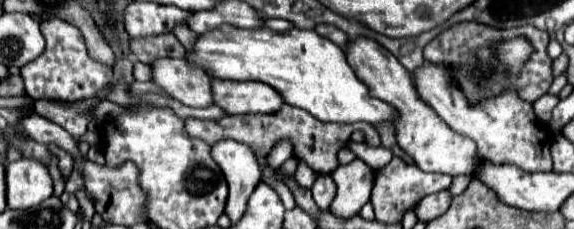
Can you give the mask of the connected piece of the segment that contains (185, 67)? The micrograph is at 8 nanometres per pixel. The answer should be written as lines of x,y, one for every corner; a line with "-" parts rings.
157,59
149,67
151,81
171,99
187,107
211,105
211,79
185,59

